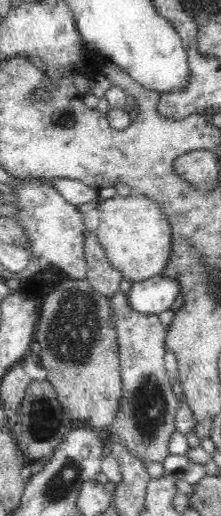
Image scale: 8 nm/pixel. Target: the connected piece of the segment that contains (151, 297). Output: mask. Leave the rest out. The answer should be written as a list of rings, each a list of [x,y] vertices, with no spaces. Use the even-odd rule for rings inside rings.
[[[159,274],[140,282],[132,282],[126,295],[128,302],[137,311],[149,315],[159,315],[159,313],[171,309],[179,292],[179,280]]]

